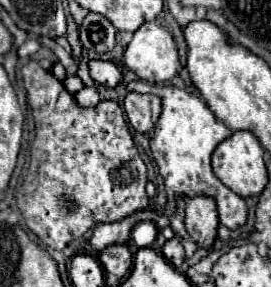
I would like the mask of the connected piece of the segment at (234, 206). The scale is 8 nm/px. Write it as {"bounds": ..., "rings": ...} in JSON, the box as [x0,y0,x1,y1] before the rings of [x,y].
{"bounds":[127,81,247,229],"rings":[[[131,81],[127,83],[128,92],[153,93],[161,97],[163,101],[163,113],[155,125],[155,131],[151,133],[151,157],[157,161],[159,173],[165,183],[165,193],[167,193],[167,203],[163,209],[157,209],[159,215],[173,214],[177,209],[177,199],[179,197],[209,197],[215,199],[217,213],[219,213],[219,223],[223,223],[229,229],[239,229],[247,223],[247,203],[233,191],[229,191],[211,171],[211,153],[215,147],[225,141],[233,131],[219,123],[207,103],[197,97],[187,93],[181,87],[173,85],[151,85],[147,81]]]}

